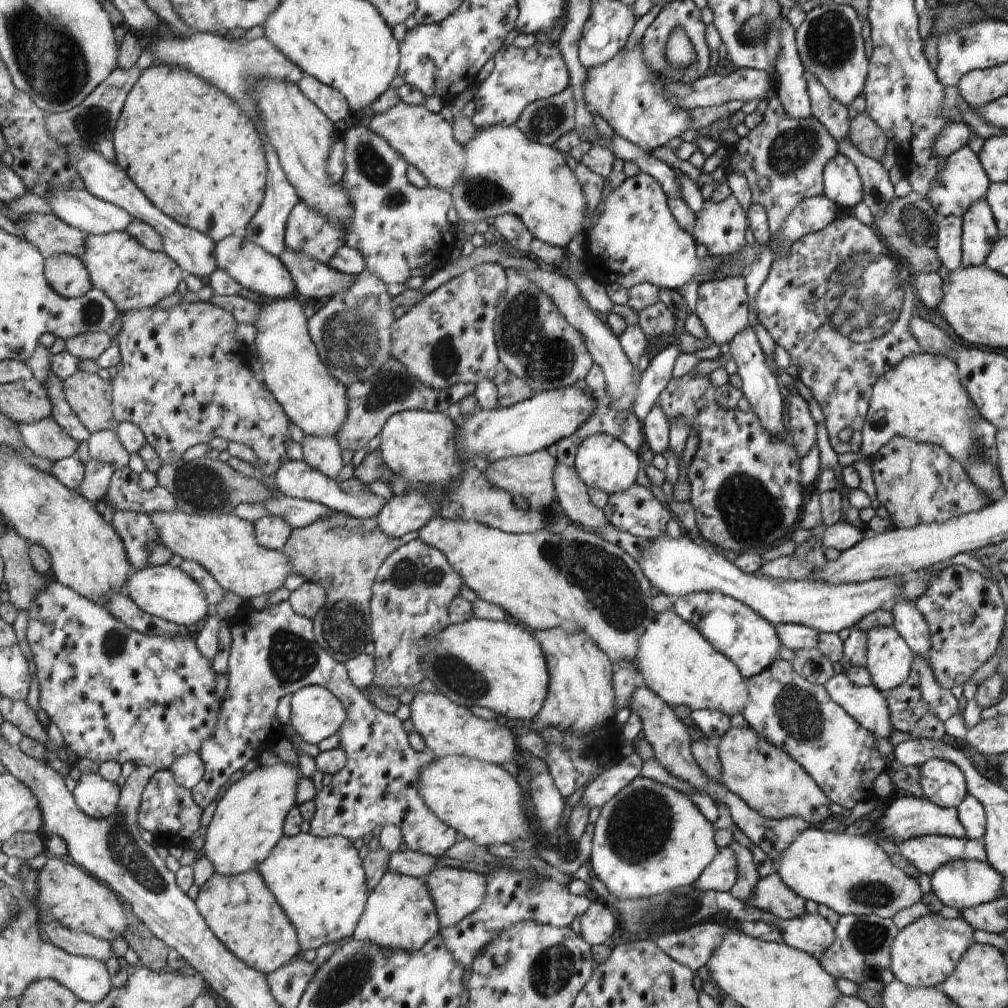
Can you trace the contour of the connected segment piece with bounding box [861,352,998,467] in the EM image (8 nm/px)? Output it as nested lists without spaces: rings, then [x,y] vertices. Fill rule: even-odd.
[[[922,352],[900,360],[894,368],[886,370],[886,376],[882,376],[882,380],[878,380],[878,388],[874,388],[874,404],[869,404],[869,410],[870,416],[866,416],[865,420],[866,440],[861,442],[862,455],[866,459],[876,455],[876,452],[890,443],[894,436],[902,436],[917,442],[938,444],[964,465],[972,458],[972,454],[976,453],[976,442],[980,440],[983,442],[984,456],[990,460],[990,464],[998,467],[997,428],[978,414],[968,390],[960,382],[960,370],[957,364],[949,357]]]

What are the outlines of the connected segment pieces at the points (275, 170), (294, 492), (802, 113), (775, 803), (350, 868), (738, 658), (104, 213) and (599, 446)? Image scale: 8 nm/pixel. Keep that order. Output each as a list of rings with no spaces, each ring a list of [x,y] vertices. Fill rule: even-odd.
[[[264,138],[265,159],[269,160],[269,182],[266,188],[266,197],[261,204],[261,209],[257,215],[253,217],[249,226],[245,230],[245,238],[253,241],[254,244],[262,246],[272,256],[280,257],[280,252],[285,248],[285,232],[288,227],[290,212],[293,211],[300,198],[297,196],[296,190],[293,188],[292,182],[286,177],[285,170],[282,169],[281,161],[278,160],[276,150],[270,144],[270,138]]]
[[[286,460],[284,464],[278,466],[278,471],[272,477],[276,484],[279,493],[286,497],[295,497],[298,499],[305,499],[316,502],[317,504],[326,506],[332,511],[338,513],[345,513],[346,515],[358,518],[368,519],[377,518],[380,510],[384,508],[384,504],[388,499],[383,496],[369,492],[358,492],[358,494],[345,494],[340,490],[339,484],[335,479],[328,478],[318,470],[311,468],[303,460]]]
[[[784,20],[782,22],[782,54],[774,70],[778,81],[777,97],[785,112],[794,120],[804,120],[813,116],[812,102],[809,98],[808,81],[805,68],[797,52],[796,31]]]
[[[731,727],[719,745],[721,782],[752,810],[768,819],[800,817],[812,826],[828,820],[830,802],[825,791],[789,753],[776,748],[753,728]]]
[[[299,833],[292,837],[283,835],[280,843],[274,846],[269,859],[264,860],[256,870],[280,902],[286,916],[289,916],[297,930],[298,940],[301,940],[303,952],[310,949],[316,951],[326,944],[353,937],[365,912],[370,892],[366,884],[364,860],[360,859],[352,841],[342,836],[316,837],[309,833]]]
[[[716,591],[690,593],[674,598],[674,601],[674,612],[682,620],[694,625],[718,652],[729,657],[747,680],[768,670],[778,658],[778,650],[782,644],[778,640],[779,636],[776,636],[775,626],[768,624],[765,617],[742,604],[742,601]]]
[[[87,189],[58,190],[48,202],[56,216],[89,235],[125,232],[135,220],[128,210],[96,197]]]
[[[592,434],[580,442],[576,450],[575,468],[578,476],[589,488],[604,490],[606,494],[620,494],[633,487],[640,470],[640,460],[628,446],[608,434]]]

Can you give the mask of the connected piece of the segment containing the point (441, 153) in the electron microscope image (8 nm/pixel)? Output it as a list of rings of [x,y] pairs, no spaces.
[[[400,102],[382,114],[374,114],[366,128],[384,138],[408,164],[415,166],[424,175],[429,186],[449,192],[465,171],[465,148],[458,144],[452,125],[440,114],[430,112],[425,104]]]

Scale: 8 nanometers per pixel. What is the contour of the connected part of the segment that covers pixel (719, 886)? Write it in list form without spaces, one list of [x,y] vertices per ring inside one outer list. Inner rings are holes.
[[[730,845],[720,849],[712,863],[705,868],[694,886],[705,891],[726,891],[737,881],[737,860]]]

